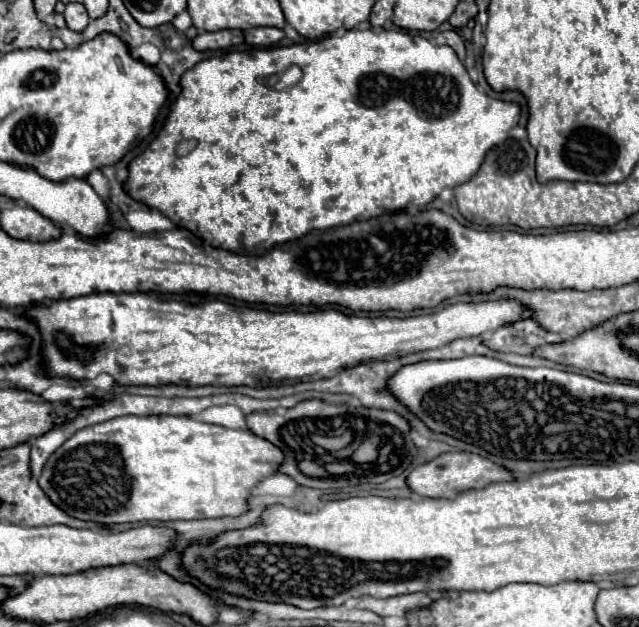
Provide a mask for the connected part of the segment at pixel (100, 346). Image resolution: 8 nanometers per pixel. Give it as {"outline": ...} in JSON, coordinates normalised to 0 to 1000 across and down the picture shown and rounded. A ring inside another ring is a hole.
{"outline":[[[161,466],[139,469],[108,478],[89,478],[80,491],[58,485],[45,498],[58,510],[67,545],[70,545],[70,577],[80,600],[105,603],[149,603],[158,593],[174,596],[183,612],[211,612],[211,616],[252,616],[252,612],[290,612],[290,616],[437,616],[462,612],[480,606],[518,603],[540,590],[543,584],[559,584],[562,577],[577,574],[612,574],[643,561],[671,558],[696,552],[715,539],[753,536],[772,530],[781,520],[803,517],[809,510],[834,507],[834,494],[818,488],[809,478],[756,478],[756,482],[712,482],[678,501],[653,501],[637,507],[577,507],[577,504],[543,504],[524,491],[496,494],[496,498],[421,498],[393,488],[365,488],[346,478],[324,478],[315,485],[293,485],[277,478],[249,478],[224,466]],[[99,526],[117,549],[149,552],[149,571],[136,581],[127,581],[121,571],[111,571],[86,552],[86,533]]]}

